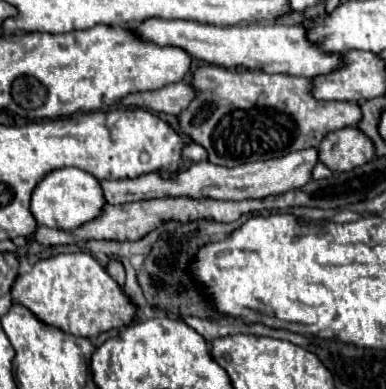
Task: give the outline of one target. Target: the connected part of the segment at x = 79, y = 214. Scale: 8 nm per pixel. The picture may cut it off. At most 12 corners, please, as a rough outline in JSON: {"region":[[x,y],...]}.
{"region":[[78,168],[36,184],[36,222],[74,230],[100,214],[100,182]]}

